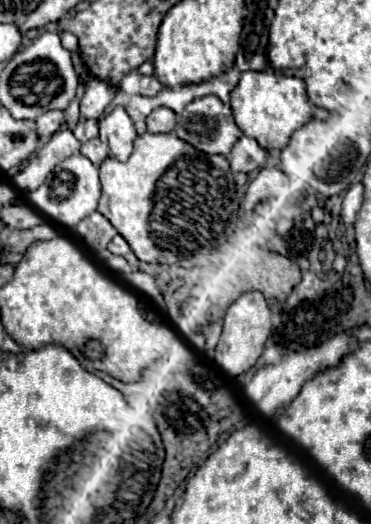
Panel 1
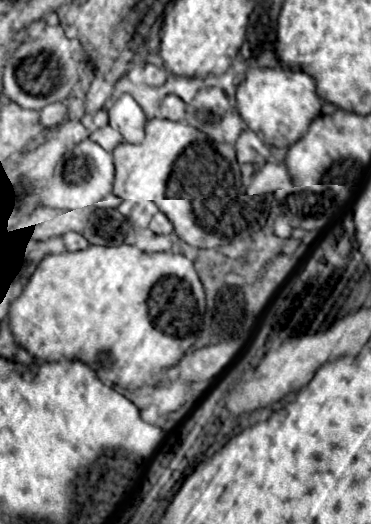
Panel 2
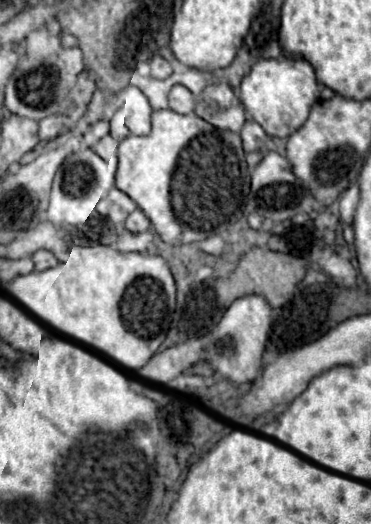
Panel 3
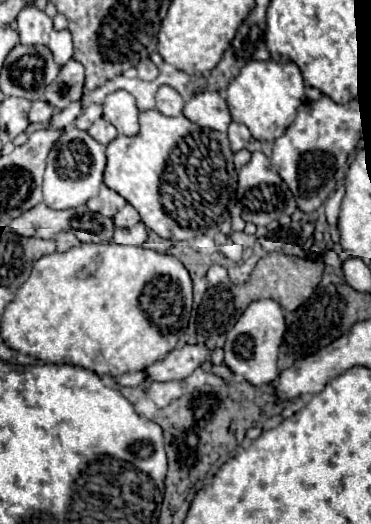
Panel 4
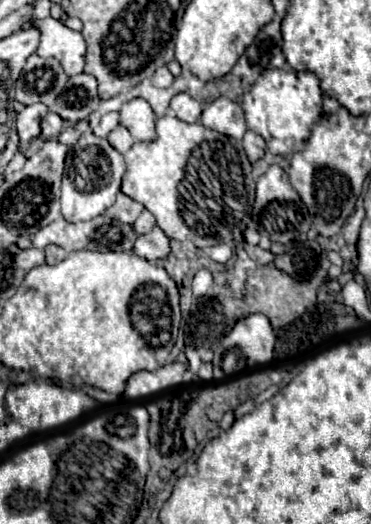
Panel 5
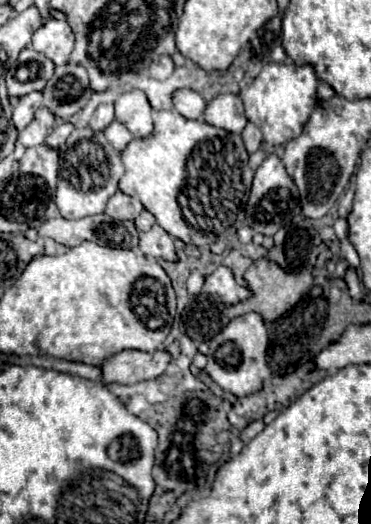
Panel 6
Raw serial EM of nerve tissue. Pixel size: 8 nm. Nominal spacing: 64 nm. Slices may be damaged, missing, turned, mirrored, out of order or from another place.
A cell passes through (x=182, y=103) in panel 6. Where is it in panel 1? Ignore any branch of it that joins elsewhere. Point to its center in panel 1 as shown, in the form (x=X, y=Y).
(x=160, y=120)

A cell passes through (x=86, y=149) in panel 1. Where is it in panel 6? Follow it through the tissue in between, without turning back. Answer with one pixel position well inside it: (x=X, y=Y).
(x=119, y=136)

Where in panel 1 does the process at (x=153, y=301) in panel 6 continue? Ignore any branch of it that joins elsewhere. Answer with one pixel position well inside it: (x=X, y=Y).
(x=117, y=301)

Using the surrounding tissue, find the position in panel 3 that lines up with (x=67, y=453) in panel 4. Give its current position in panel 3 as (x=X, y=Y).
(x=59, y=437)

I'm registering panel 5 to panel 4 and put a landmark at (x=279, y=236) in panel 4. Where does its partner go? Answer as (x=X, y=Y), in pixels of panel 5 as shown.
(x=299, y=254)

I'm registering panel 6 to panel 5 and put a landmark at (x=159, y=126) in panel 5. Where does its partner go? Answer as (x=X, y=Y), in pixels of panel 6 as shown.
(x=156, y=121)

